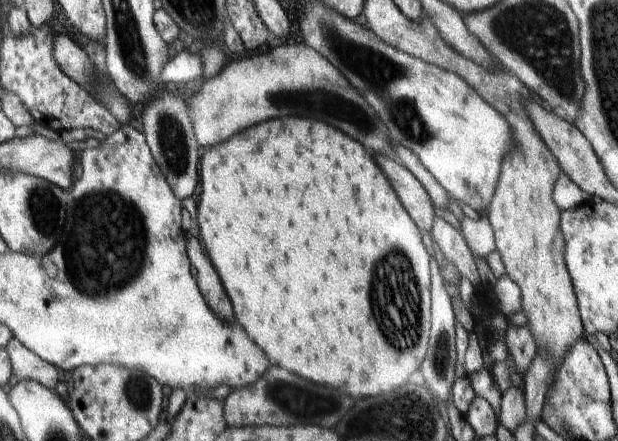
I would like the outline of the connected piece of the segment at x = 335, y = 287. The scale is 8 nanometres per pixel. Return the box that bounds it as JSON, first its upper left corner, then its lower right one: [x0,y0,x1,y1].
[197,116,431,398]

